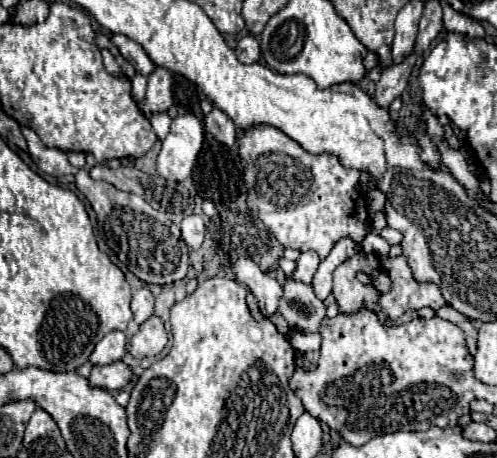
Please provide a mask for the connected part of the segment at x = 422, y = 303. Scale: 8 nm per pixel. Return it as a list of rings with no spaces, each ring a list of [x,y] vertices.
[[[403,255],[395,259],[381,257],[381,265],[391,275],[393,281],[393,289],[381,295],[381,307],[391,319],[397,319],[407,309],[431,307],[433,311],[437,311],[439,307],[445,305],[445,299],[439,293],[437,285],[431,283],[419,285],[411,277],[411,269],[407,269],[407,259]]]

